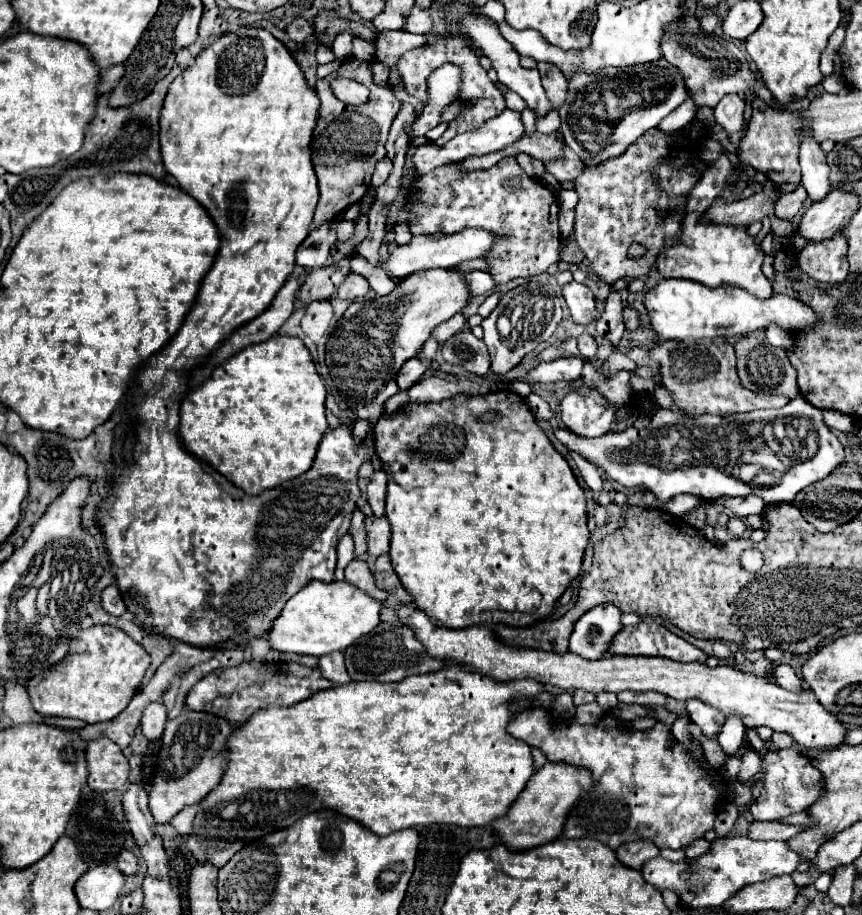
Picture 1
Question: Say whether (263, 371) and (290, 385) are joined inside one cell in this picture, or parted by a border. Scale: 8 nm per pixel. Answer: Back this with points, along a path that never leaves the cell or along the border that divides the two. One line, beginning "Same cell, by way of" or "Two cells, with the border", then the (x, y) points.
Same cell, by way of (279, 378)

